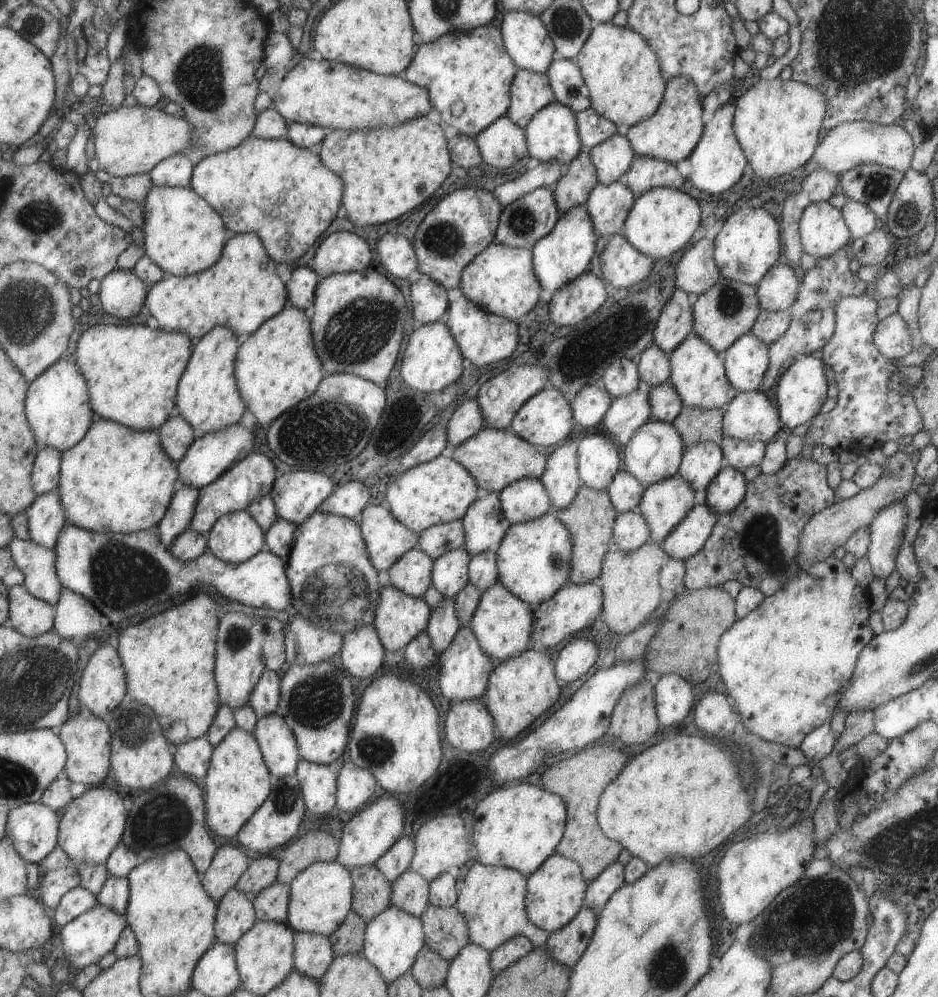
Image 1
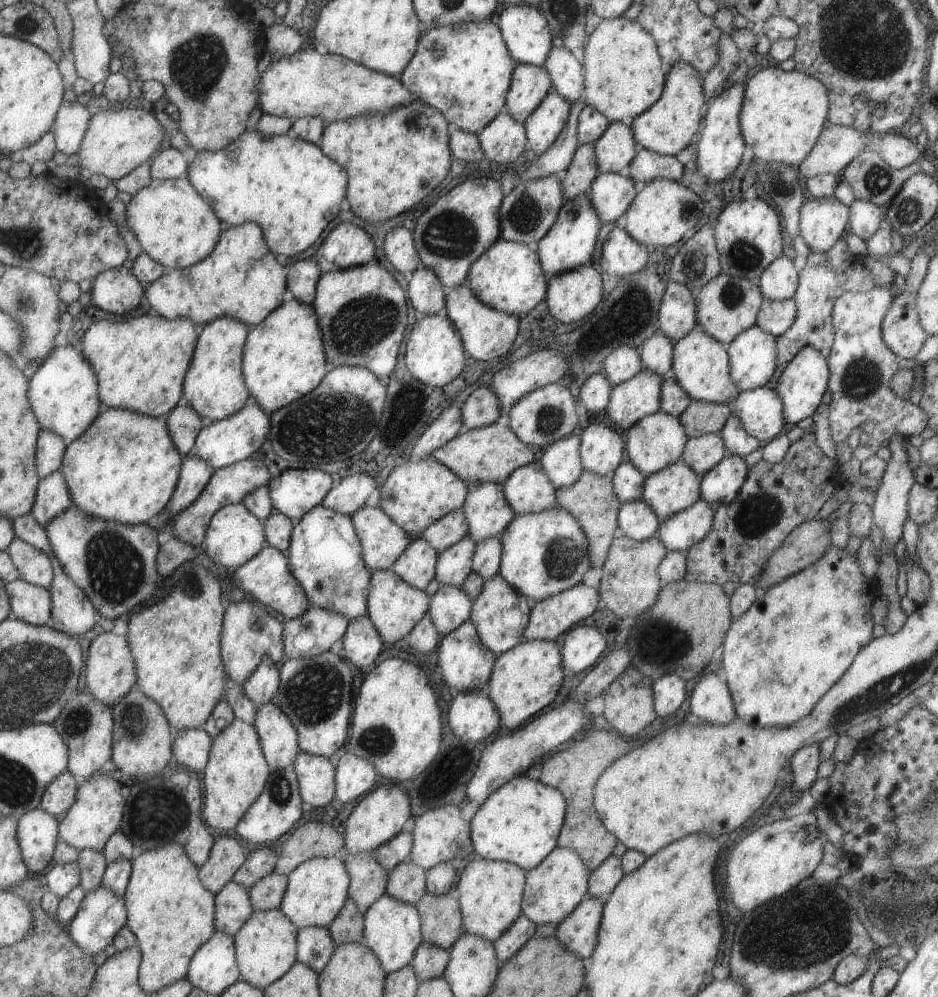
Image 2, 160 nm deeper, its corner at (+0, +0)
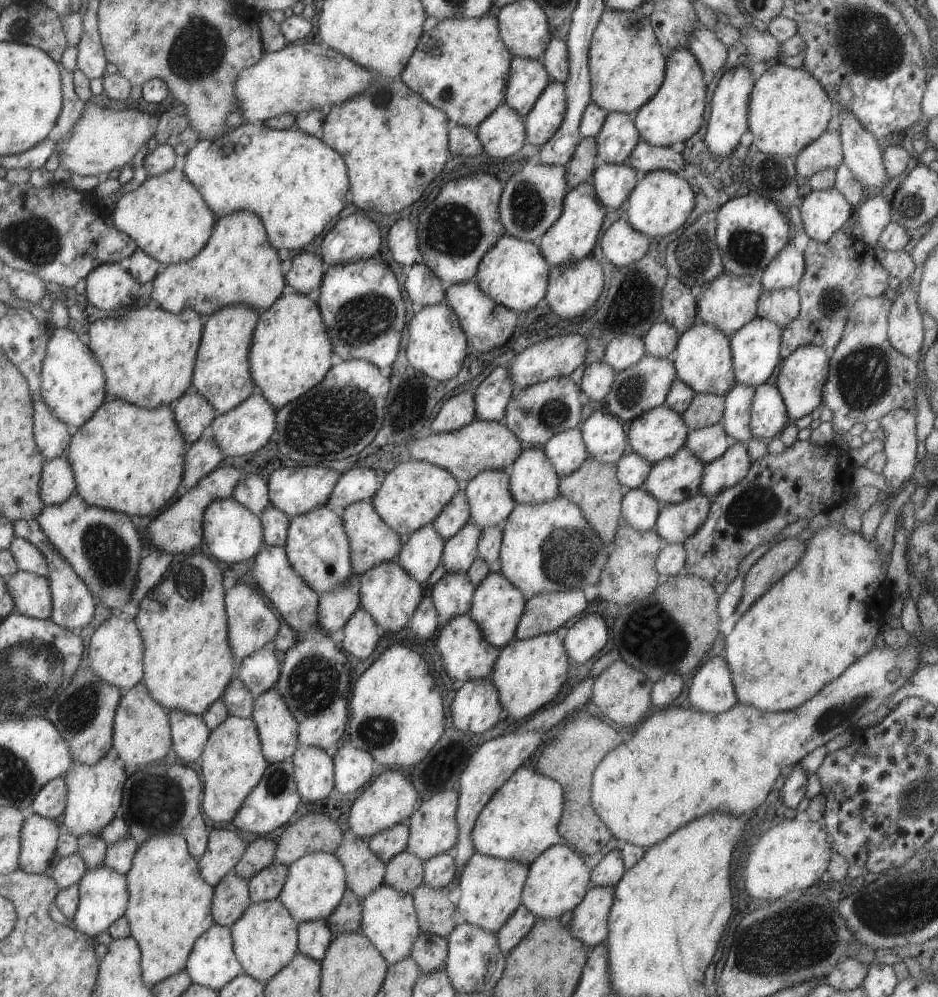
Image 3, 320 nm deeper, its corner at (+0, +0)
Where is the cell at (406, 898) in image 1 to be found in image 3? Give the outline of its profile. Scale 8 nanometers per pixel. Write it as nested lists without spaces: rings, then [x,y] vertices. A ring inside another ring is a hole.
[[[407,850],[384,864],[384,884],[399,892],[411,893],[423,880],[422,860]]]

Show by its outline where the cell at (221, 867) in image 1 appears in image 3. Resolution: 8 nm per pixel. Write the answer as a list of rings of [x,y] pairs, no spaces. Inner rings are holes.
[[[209,827],[205,852],[197,860],[201,878],[214,887],[222,876],[232,872],[244,850],[245,844],[235,832]]]

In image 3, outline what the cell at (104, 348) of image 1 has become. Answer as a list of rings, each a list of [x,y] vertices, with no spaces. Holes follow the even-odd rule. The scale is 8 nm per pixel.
[[[147,305],[141,308],[133,308],[133,310],[126,310],[126,314],[123,316],[118,316],[116,318],[104,318],[94,320],[88,326],[88,344],[87,346],[91,349],[95,360],[101,365],[105,377],[105,390],[107,397],[123,399],[131,404],[136,404],[141,408],[152,409],[159,405],[172,405],[175,400],[180,396],[183,396],[187,390],[191,389],[191,379],[193,374],[194,362],[196,359],[196,352],[199,348],[201,333],[202,333],[203,319],[200,314],[193,310],[192,308],[184,308],[182,311],[172,313],[162,309],[161,307],[148,308]]]

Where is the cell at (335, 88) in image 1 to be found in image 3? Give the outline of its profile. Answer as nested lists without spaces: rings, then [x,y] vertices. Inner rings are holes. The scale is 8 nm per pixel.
[[[287,43],[275,52],[263,53],[253,65],[242,68],[234,80],[234,97],[239,113],[247,123],[262,123],[282,114],[295,116],[308,109],[330,109],[360,93],[372,72],[354,63],[325,43]]]

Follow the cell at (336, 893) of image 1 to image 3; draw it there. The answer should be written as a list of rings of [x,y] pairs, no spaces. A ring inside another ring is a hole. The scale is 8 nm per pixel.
[[[312,852],[287,866],[287,876],[278,899],[298,924],[326,919],[339,904],[345,889],[345,871],[341,861],[333,853]]]

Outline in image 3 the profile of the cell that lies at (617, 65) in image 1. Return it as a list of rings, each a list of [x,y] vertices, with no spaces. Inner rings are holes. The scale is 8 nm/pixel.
[[[605,7],[593,29],[588,49],[590,95],[599,108],[633,115],[657,92],[664,79],[666,58],[659,51],[648,17],[639,11],[616,11]]]

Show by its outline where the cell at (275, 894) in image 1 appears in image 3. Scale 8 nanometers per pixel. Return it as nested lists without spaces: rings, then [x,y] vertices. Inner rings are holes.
[[[273,863],[250,876],[247,880],[250,902],[258,903],[277,899],[286,876],[287,867]]]

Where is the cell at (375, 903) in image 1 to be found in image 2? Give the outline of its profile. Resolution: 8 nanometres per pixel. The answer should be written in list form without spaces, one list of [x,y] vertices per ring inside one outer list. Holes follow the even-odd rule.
[[[343,849],[339,856],[350,878],[348,897],[363,914],[378,896],[386,892],[388,872],[370,853],[352,855]]]

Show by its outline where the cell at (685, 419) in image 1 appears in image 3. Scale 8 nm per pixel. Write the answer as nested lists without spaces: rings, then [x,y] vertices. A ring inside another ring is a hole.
[[[694,393],[689,406],[682,414],[682,419],[687,428],[700,429],[721,422],[723,411],[723,395]]]

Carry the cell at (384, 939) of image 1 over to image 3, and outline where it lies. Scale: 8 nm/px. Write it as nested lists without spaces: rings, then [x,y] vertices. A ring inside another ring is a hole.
[[[383,884],[362,898],[360,907],[360,932],[377,948],[387,964],[397,962],[410,954],[413,941],[420,933],[416,910],[410,893],[399,892]]]

